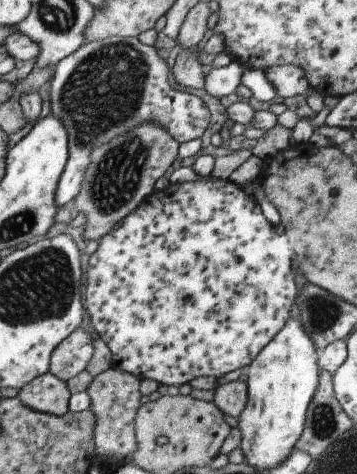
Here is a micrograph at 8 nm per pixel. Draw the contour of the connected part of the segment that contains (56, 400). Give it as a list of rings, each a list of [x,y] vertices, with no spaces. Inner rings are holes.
[[[44,373],[19,389],[16,398],[32,410],[61,417],[68,412],[70,396],[65,382]]]

